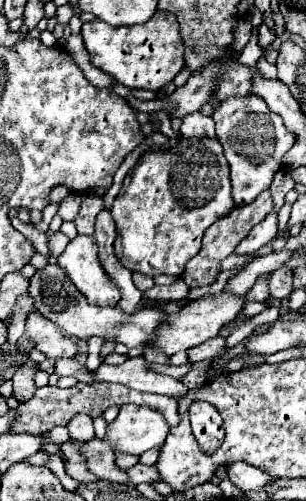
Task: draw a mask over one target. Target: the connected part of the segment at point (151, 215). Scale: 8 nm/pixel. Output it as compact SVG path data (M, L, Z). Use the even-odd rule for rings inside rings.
M182 138L168 150L146 152L138 162L140 164L136 164L124 178L124 186L110 210L118 228L114 244L116 256L132 272L142 272L146 276L180 276L186 262L198 254L204 230L234 208L230 194L230 170L222 144L216 138Z

